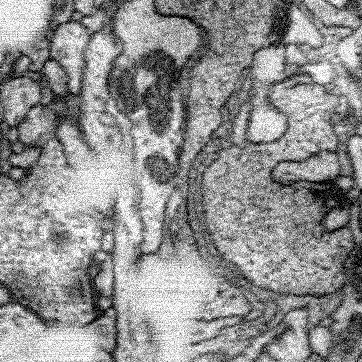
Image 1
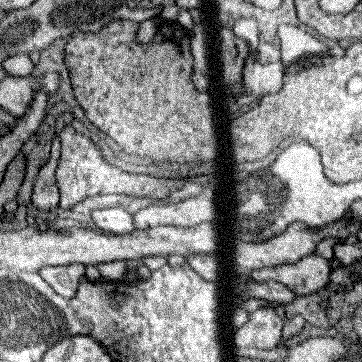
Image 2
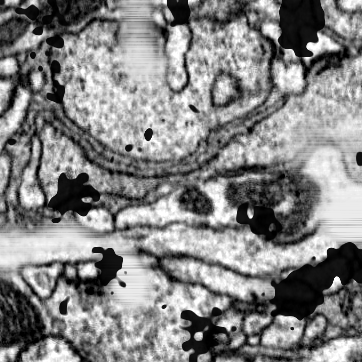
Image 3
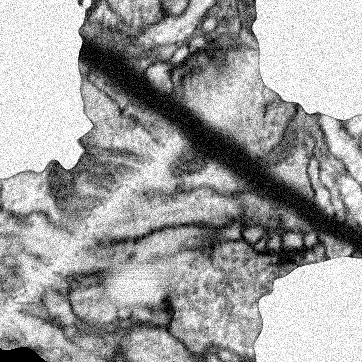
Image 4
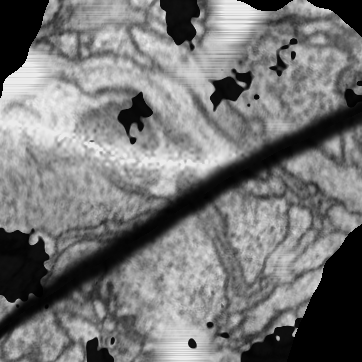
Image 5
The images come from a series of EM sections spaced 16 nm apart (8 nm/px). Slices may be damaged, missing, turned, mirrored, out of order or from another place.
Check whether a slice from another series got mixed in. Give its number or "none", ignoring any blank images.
none

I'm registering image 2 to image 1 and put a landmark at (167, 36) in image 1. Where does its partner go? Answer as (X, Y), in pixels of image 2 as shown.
(301, 176)

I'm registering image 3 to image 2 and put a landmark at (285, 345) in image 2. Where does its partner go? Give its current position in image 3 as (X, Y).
(307, 345)

